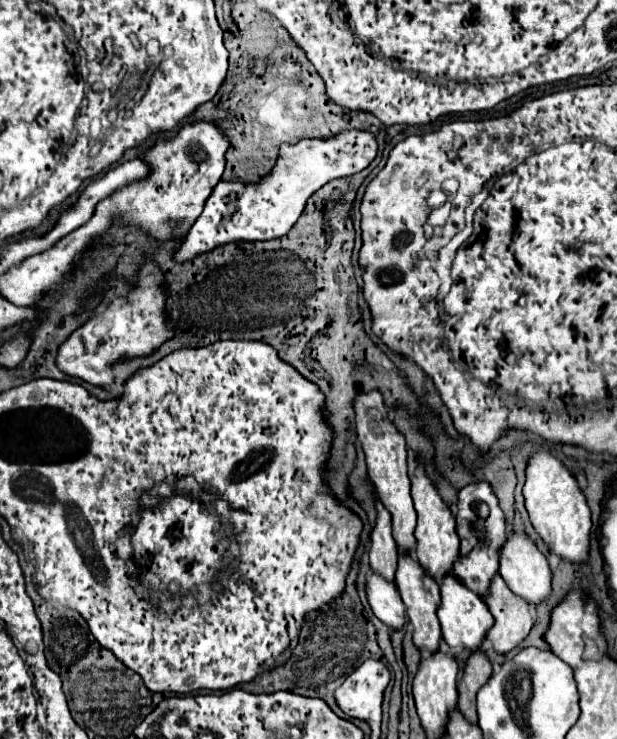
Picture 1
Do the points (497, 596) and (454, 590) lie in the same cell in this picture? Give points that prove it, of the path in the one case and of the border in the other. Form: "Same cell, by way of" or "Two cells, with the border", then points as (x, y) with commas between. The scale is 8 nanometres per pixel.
Two cells, with the border (483, 597), (484, 602), (488, 607), (488, 610), (492, 613), (493, 616), (493, 624), (492, 627), (488, 630), (488, 633), (486, 634), (487, 637)

